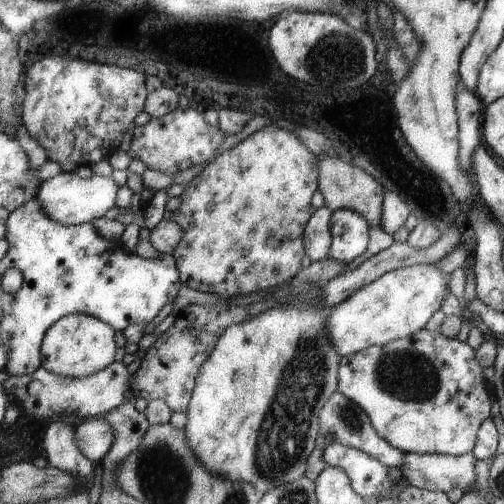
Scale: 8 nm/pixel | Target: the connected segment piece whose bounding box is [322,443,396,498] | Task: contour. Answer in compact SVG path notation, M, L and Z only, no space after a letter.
M332 443L323 450L322 460L328 467L344 469L352 490L361 497L372 498L379 492L388 492L396 487L389 477L390 468L365 452Z

